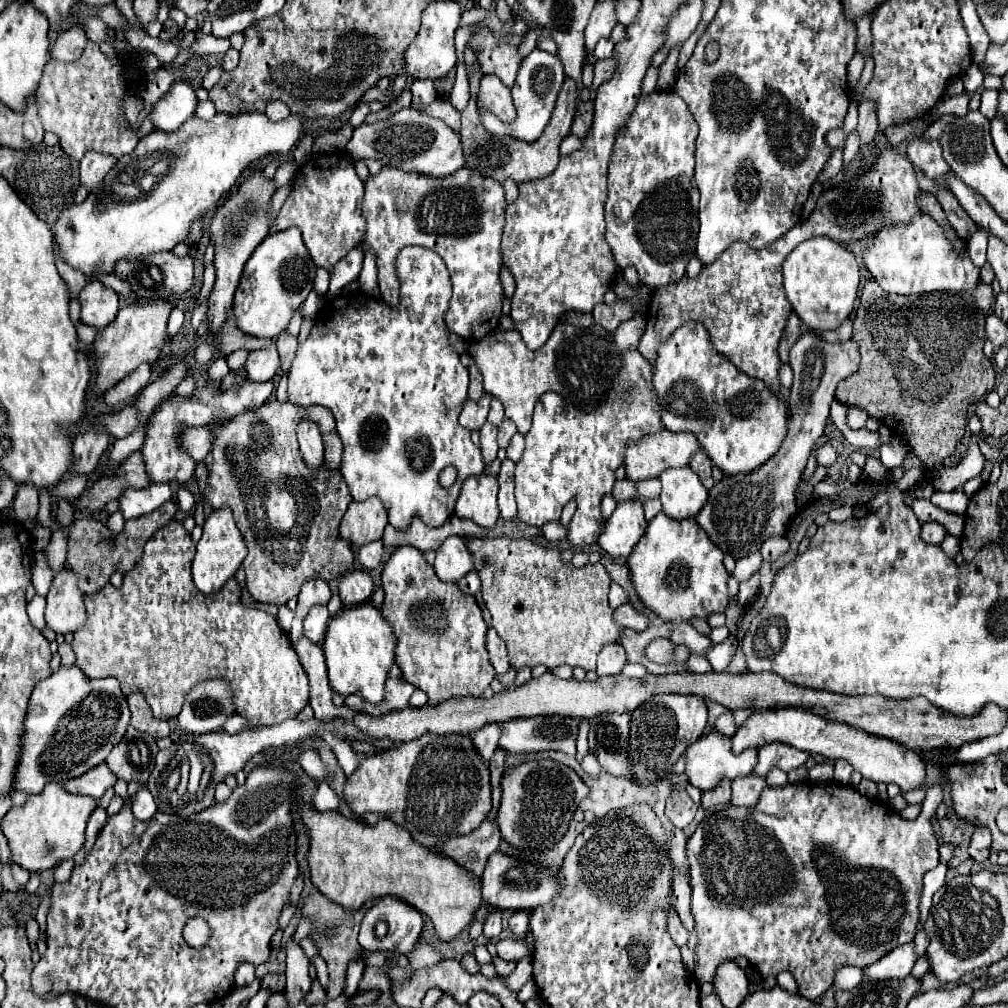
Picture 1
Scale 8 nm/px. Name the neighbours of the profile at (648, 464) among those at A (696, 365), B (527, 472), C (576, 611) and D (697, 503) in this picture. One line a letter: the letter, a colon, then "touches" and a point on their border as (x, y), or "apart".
A: touches (688, 432)
B: touches (636, 441)
C: apart
D: touches (671, 468)

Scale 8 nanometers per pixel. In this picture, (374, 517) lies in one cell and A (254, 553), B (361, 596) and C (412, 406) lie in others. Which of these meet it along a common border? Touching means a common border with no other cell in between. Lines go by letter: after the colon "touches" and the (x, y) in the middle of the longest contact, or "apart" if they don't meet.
A: touches (338, 528)
B: apart
C: touches (380, 500)

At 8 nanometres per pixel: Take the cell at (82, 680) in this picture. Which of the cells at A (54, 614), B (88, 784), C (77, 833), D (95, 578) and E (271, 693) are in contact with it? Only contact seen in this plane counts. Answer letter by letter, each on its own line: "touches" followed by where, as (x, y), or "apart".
A: apart
B: touches (84, 773)
C: touches (44, 787)
D: apart
E: touches (101, 678)

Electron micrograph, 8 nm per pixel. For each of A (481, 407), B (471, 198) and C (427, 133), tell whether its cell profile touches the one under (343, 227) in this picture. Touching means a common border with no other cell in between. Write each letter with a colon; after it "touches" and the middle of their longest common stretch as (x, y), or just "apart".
A: apart
B: touches (362, 214)
C: touches (349, 155)

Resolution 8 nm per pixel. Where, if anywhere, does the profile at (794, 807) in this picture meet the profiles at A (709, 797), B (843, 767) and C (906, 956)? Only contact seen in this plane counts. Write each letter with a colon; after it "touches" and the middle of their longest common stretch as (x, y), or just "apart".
A: touches (721, 807)
B: touches (839, 782)
C: touches (889, 952)

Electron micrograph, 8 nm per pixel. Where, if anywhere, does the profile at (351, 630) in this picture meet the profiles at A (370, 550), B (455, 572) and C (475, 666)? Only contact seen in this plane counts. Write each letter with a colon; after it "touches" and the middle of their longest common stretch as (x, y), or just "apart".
A: apart
B: apart
C: touches (392, 632)

